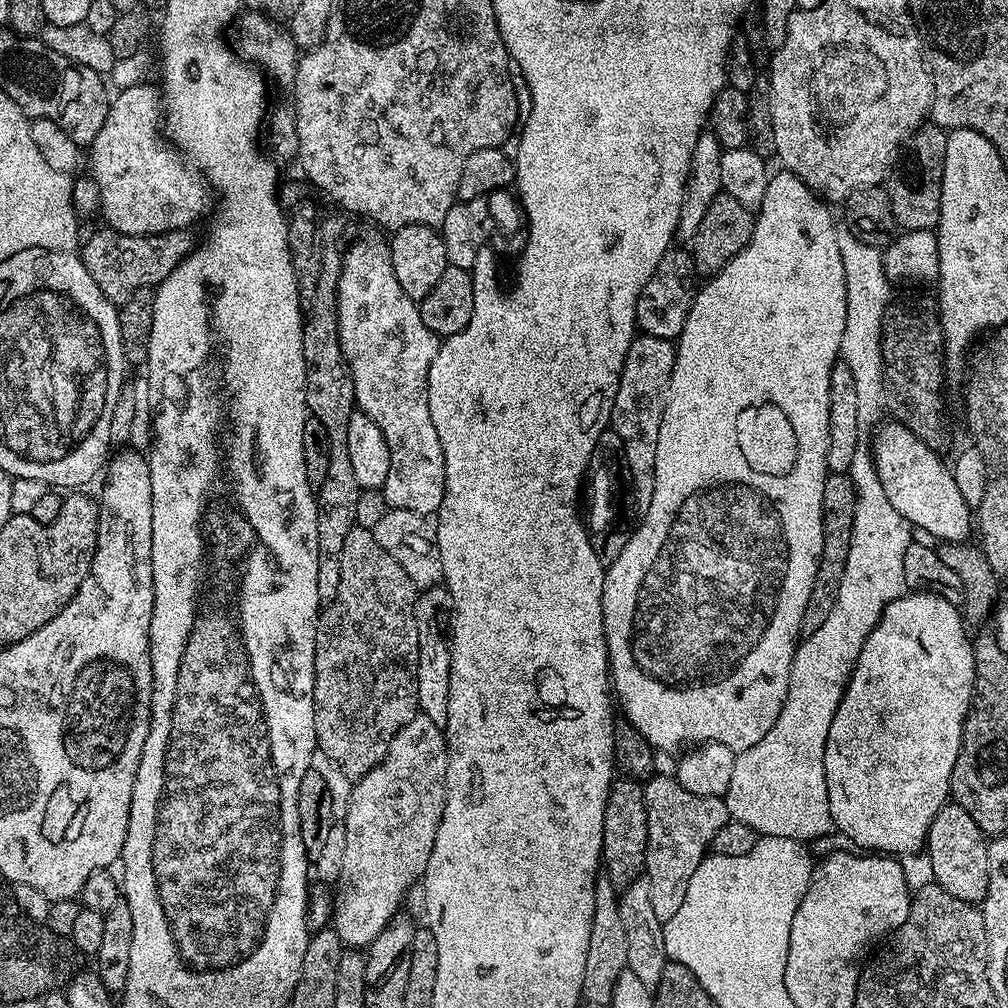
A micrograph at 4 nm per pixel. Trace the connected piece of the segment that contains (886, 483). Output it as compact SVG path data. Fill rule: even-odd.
M881 423L874 435L872 458L881 479L882 489L890 505L913 529L929 532L940 542L964 542L969 539L968 531L974 528L974 512L968 507L954 482L951 467L940 461L933 445L922 442L905 424Z

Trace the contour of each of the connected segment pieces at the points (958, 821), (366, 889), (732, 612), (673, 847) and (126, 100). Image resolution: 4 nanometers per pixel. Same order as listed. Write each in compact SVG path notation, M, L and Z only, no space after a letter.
M949 802L941 806L938 814L934 814L934 822L930 822L928 827L926 853L933 866L935 883L954 894L954 898L962 898L962 902L979 905L984 901L990 886L990 874L986 866L988 840L978 822L974 822L974 818L970 818L962 806Z
M418 714L410 718L410 722L402 726L389 742L387 754L380 764L376 764L364 777L352 786L352 792L348 796L348 804L342 813L342 823L346 832L346 851L343 853L343 863L341 876L334 883L334 895L332 898L332 918L331 927L336 929L340 935L340 943L351 946L353 949L360 950L372 944L378 934L391 922L393 916L401 911L404 895L412 888L412 883L419 881L426 870L426 862L430 862L430 850L434 850L434 838L438 834L438 822L442 822L442 810L446 802L446 762L448 761L448 741L444 738L443 727L423 714Z
M780 170L777 176L776 173L769 175L766 194L754 216L756 229L752 231L752 241L718 275L703 281L702 287L692 300L690 314L686 314L682 334L675 341L676 361L674 362L674 370L670 374L670 390L662 414L662 426L658 426L658 458L654 470L656 481L652 498L647 501L645 508L648 509L645 512L643 509L642 519L633 527L631 538L626 542L626 546L622 546L622 554L618 554L618 558L614 558L614 562L607 565L604 574L604 589L602 590L602 618L604 619L604 637L608 647L611 691L618 701L619 711L620 708L624 711L623 719L631 723L635 730L638 730L643 738L646 738L646 742L652 744L656 750L721 744L722 746L730 746L739 754L765 737L766 732L774 726L775 719L778 718L783 703L786 702L787 687L790 685L791 663L794 662L796 647L802 639L800 630L802 614L806 614L806 602L810 602L810 590L814 590L814 574L818 574L818 562L822 554L822 534L824 533L822 486L830 475L826 466L826 450L830 434L830 370L836 365L840 354L842 330L846 330L846 270L842 266L842 254L838 250L838 238L836 237L838 224L837 221L832 221L832 212L827 207L831 208L794 173Z
M653 775L644 784L644 801L646 802L646 814L648 815L648 837L646 838L646 862L644 870L650 882L650 894L654 902L654 914L658 914L661 922L674 918L678 914L678 906L682 906L682 898L686 898L686 886L690 878L694 878L694 870L709 855L712 839L722 826L726 826L729 820L727 806L718 796L706 794L690 794L677 782L675 775Z
M141 82L119 89L111 97L106 122L102 122L102 130L98 130L98 138L94 138L90 146L90 172L98 182L100 195L99 215L104 216L103 223L107 227L114 232L121 232L123 236L157 236L163 232L188 230L193 227L191 224L210 208L210 188L204 177L199 171L189 167L184 157L161 135L162 96L153 88L148 82Z

